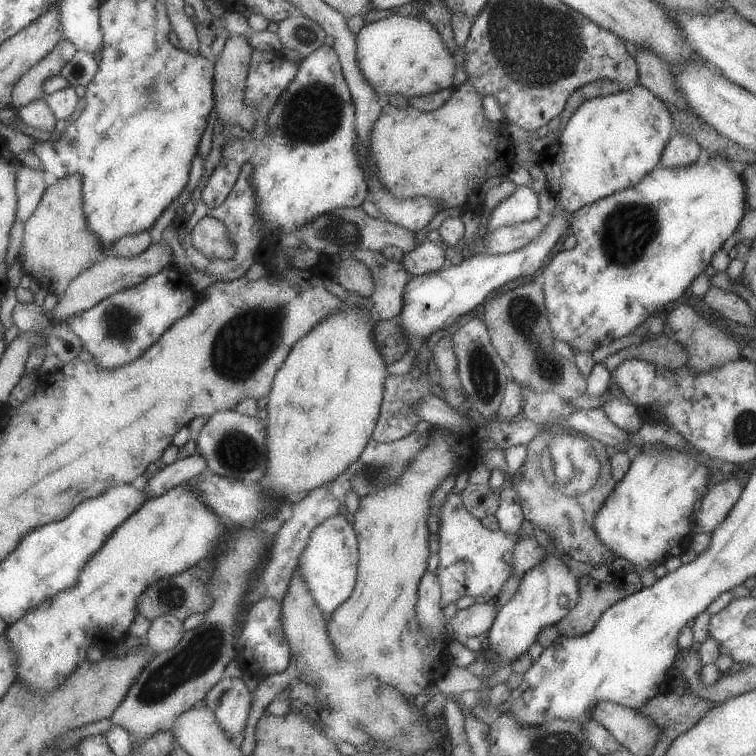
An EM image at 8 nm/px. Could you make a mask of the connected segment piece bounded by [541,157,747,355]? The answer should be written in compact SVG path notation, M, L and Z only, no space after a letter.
M724 157L711 158L709 162L700 166L688 165L685 167L668 168L658 166L647 172L647 175L632 188L621 190L597 200L592 204L581 206L578 210L571 213L571 228L576 236L576 246L571 250L560 252L552 258L548 266L544 268L541 282L545 294L546 312L555 340L564 340L574 354L592 352L600 346L608 346L612 341L632 334L632 332L641 324L648 320L651 315L657 315L669 302L674 302L688 291L688 288L694 279L704 273L706 267L710 264L712 256L717 250L722 248L724 241L733 234L742 220L747 198L745 195L745 184L743 178L733 168L730 168L727 159Z

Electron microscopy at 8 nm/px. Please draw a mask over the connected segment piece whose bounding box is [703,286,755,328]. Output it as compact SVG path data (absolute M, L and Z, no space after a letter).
M711 286L703 295L704 302L726 318L729 324L739 324L753 328L755 318L746 301L731 290Z

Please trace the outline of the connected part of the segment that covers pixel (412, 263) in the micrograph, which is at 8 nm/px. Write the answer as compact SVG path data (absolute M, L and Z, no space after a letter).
M426 240L414 250L405 253L402 261L404 268L412 276L439 271L446 262L446 256L444 256L442 247L438 245L433 241Z

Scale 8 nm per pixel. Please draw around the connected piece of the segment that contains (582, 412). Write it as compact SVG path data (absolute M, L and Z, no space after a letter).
M602 407L595 409L578 409L567 419L559 421L566 431L582 433L595 438L606 446L614 446L621 453L626 451L626 442L630 434L616 426L604 412Z

